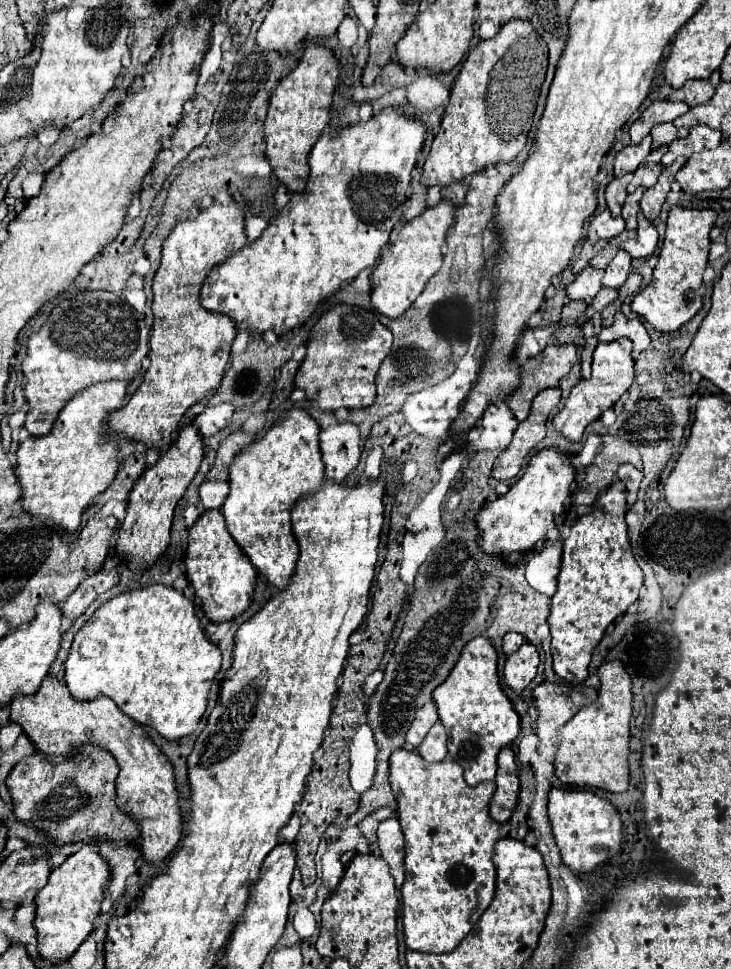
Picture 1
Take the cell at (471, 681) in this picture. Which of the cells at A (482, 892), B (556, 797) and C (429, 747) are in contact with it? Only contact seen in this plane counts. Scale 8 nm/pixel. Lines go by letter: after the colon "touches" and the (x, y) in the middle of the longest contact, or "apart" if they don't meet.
A: touches (463, 775)
B: apart
C: touches (447, 737)

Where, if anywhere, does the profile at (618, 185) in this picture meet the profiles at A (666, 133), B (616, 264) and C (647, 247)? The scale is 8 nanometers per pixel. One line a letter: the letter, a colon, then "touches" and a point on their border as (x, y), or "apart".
A: apart
B: apart
C: apart

